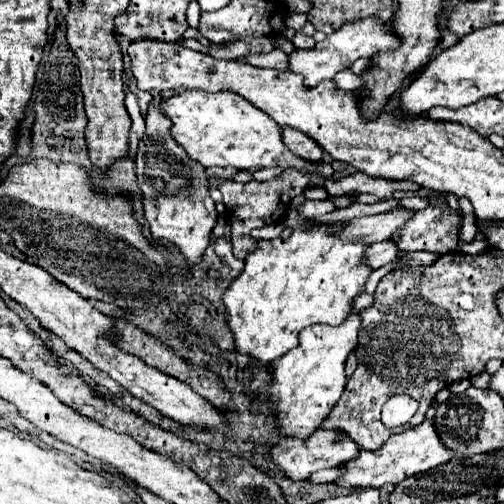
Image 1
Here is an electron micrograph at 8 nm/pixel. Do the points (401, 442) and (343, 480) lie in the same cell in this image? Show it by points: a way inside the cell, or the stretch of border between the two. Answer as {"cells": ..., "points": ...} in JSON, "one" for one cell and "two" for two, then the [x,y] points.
{"cells":"one","points":[[358,477]]}

